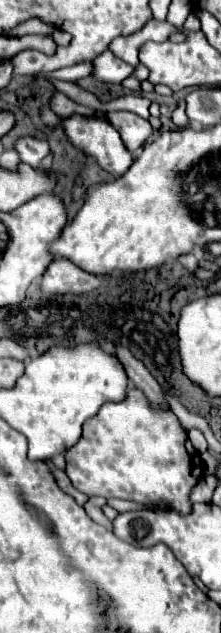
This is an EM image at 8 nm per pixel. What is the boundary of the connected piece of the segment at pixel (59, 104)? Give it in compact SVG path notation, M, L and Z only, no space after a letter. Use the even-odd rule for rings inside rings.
M56 92L50 99L50 108L59 117L65 118L74 113L78 113L83 116L91 115L91 108L78 104L68 98L62 92Z

